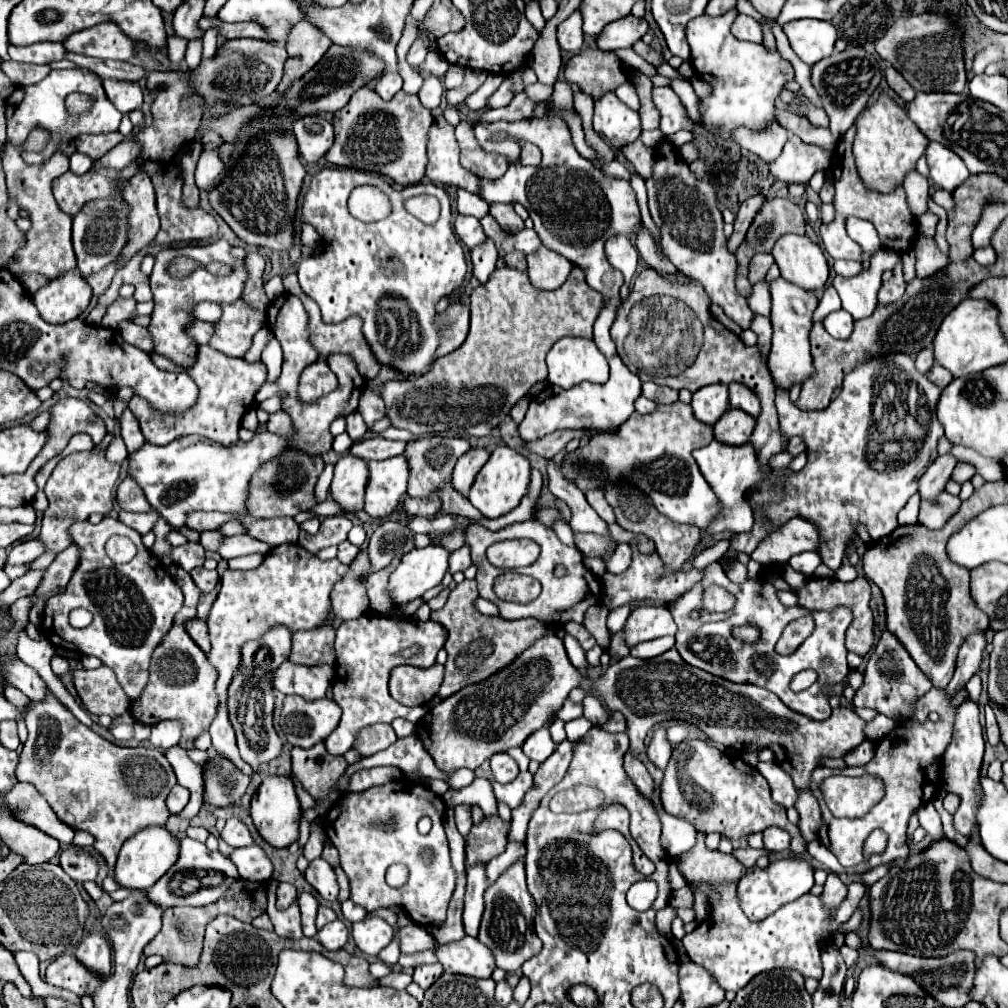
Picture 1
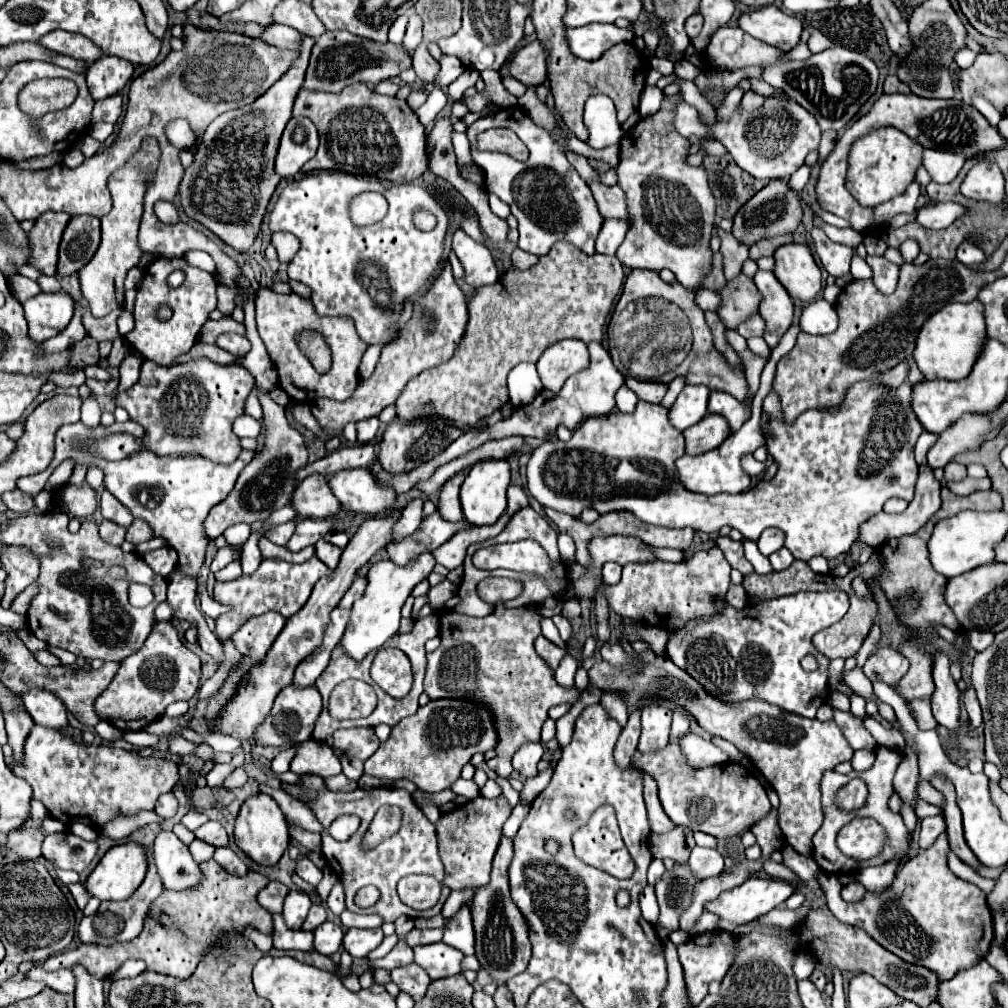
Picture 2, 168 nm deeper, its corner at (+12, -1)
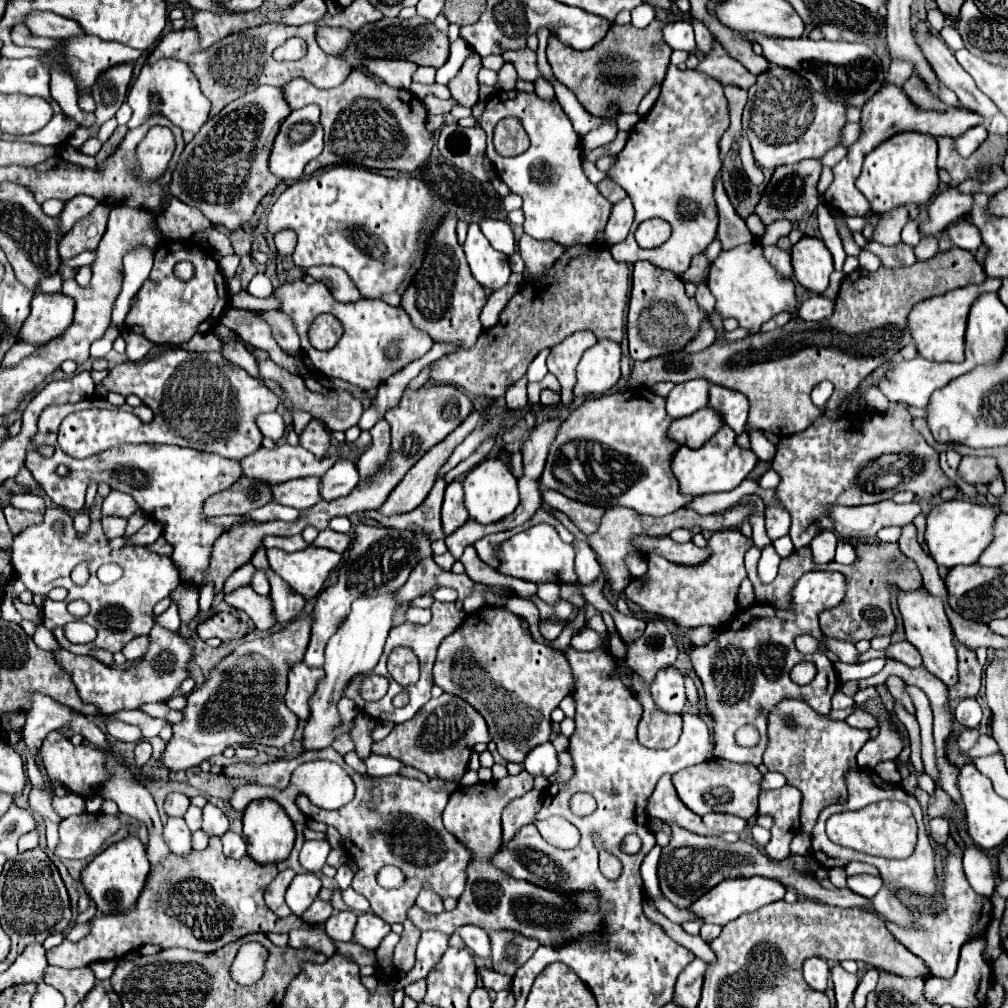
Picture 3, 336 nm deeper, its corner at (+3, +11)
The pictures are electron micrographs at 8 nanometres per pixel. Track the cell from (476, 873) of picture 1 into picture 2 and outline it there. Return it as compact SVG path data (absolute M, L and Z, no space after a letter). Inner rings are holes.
M468 902L460 906L460 910L448 918L448 924L444 928L446 944L458 948L466 956L474 954L474 930L472 930L472 918L470 918L470 906Z

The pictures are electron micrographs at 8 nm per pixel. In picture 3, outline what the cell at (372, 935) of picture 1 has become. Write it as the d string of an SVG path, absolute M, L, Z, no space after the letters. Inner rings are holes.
M365 912L357 918L357 926L355 926L355 936L353 940L365 948L375 950L381 940L391 932L391 926L381 920L379 916L375 916L373 912Z

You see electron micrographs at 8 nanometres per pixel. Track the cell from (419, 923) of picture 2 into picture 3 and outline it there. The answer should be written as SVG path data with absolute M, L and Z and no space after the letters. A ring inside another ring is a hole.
M427 882L423 884L423 888L421 888L415 904L417 904L421 910L429 912L429 914L441 914L441 912L443 912L443 902L441 902L441 898L435 896L433 888L431 888Z

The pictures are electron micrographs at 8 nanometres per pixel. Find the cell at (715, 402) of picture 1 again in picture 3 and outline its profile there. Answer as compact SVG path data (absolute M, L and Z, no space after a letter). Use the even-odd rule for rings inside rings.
M689 380L689 382L677 384L665 398L667 414L671 418L683 418L683 416L689 416L689 414L705 408L709 386L711 384L707 380Z

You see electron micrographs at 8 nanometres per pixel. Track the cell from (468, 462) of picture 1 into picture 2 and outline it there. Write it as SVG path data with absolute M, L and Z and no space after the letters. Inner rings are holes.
M466 470L458 472L456 476L452 476L440 490L440 502L438 502L438 512L442 516L446 516L446 520L450 522L458 522L462 520L462 508L460 508L460 500L458 500L458 494L460 494L460 486L466 478Z

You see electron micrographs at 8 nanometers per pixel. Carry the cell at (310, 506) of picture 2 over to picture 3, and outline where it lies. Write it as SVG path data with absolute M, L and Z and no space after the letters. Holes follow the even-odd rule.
M297 478L291 482L283 482L273 486L273 500L283 506L291 506L297 510L305 510L315 506L319 496L319 478Z

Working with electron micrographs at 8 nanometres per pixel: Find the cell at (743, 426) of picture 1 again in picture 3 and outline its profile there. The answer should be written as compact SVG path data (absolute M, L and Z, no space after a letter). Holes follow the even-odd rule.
M709 406L701 408L691 416L673 420L671 428L669 428L669 436L671 436L671 440L675 440L681 446L701 448L703 442L707 438L711 438L723 426L723 422L719 418L721 416L717 412L713 412L713 408L709 408Z

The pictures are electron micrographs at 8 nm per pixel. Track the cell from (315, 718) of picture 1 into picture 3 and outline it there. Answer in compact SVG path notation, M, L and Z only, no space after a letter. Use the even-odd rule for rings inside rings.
M299 662L291 668L285 702L289 710L299 716L299 720L309 718L309 698L315 692L315 686L323 678L323 674L323 668L311 668L305 662Z

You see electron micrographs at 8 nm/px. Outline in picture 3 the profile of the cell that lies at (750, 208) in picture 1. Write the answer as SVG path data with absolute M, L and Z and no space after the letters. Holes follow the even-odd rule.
M801 160L797 164L777 168L761 196L759 206L755 208L755 214L763 220L763 224L771 224L775 220L791 220L797 224L807 222L807 218L819 204L819 196L817 196L819 174L821 174L819 160Z

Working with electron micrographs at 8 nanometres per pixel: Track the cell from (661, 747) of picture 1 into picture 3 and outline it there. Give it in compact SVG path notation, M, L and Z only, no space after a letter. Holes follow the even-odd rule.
M675 666L661 668L655 676L655 680L651 682L651 694L661 710L681 714L681 710L685 708L685 702L687 702L683 674Z

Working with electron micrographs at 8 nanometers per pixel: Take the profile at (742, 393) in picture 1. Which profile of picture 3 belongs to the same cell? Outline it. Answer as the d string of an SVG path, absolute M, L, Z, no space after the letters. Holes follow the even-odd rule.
M711 386L709 388L709 406L721 414L723 424L727 424L735 434L741 434L745 430L749 402L743 394L723 388L723 386Z

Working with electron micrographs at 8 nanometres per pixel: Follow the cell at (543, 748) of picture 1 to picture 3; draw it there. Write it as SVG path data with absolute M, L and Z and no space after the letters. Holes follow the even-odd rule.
M547 742L547 744L541 744L541 746L533 748L527 754L523 766L533 776L545 776L545 778L553 776L559 768L559 760L557 760L557 752L555 752L553 744Z

